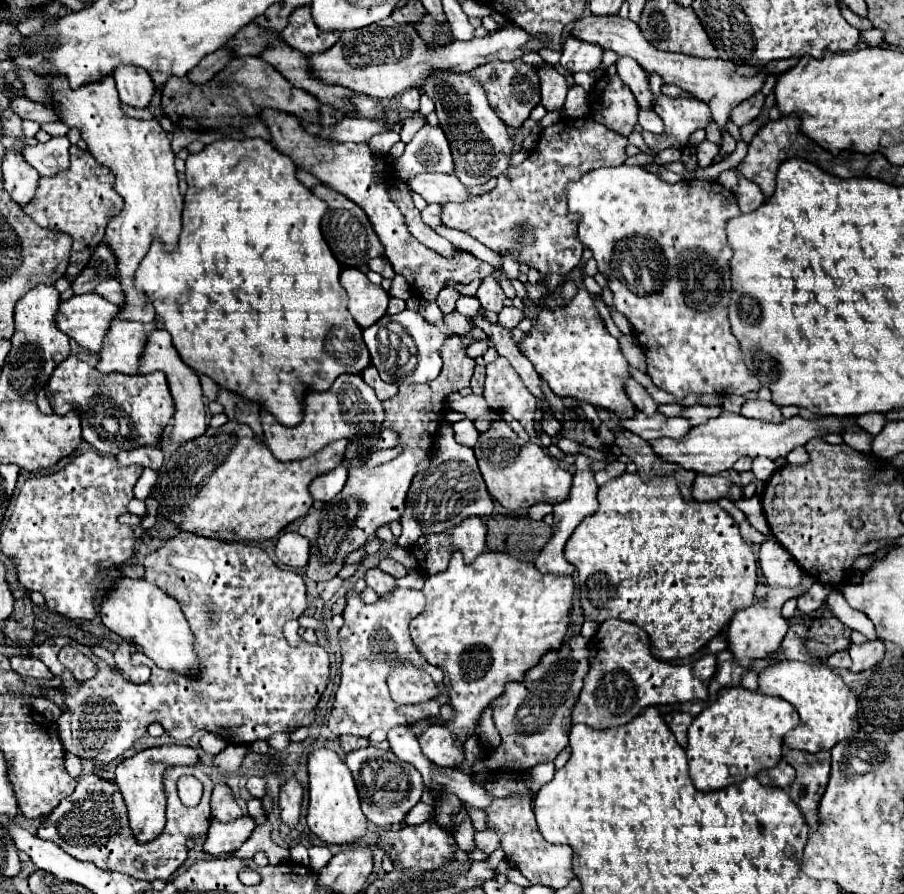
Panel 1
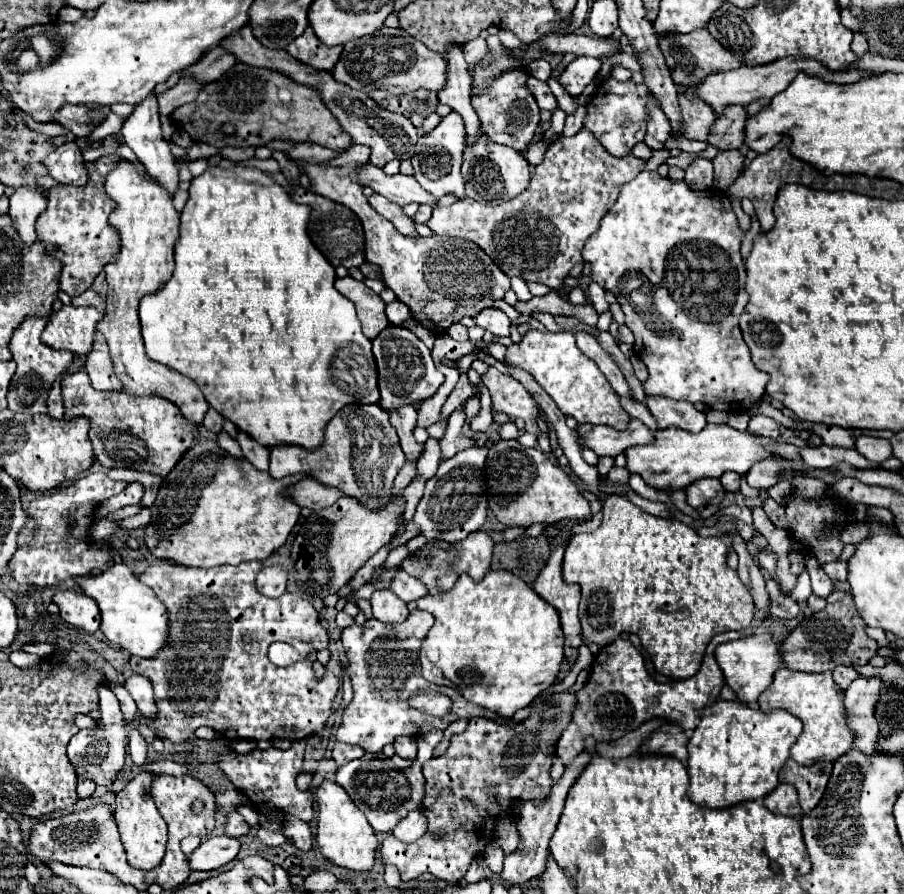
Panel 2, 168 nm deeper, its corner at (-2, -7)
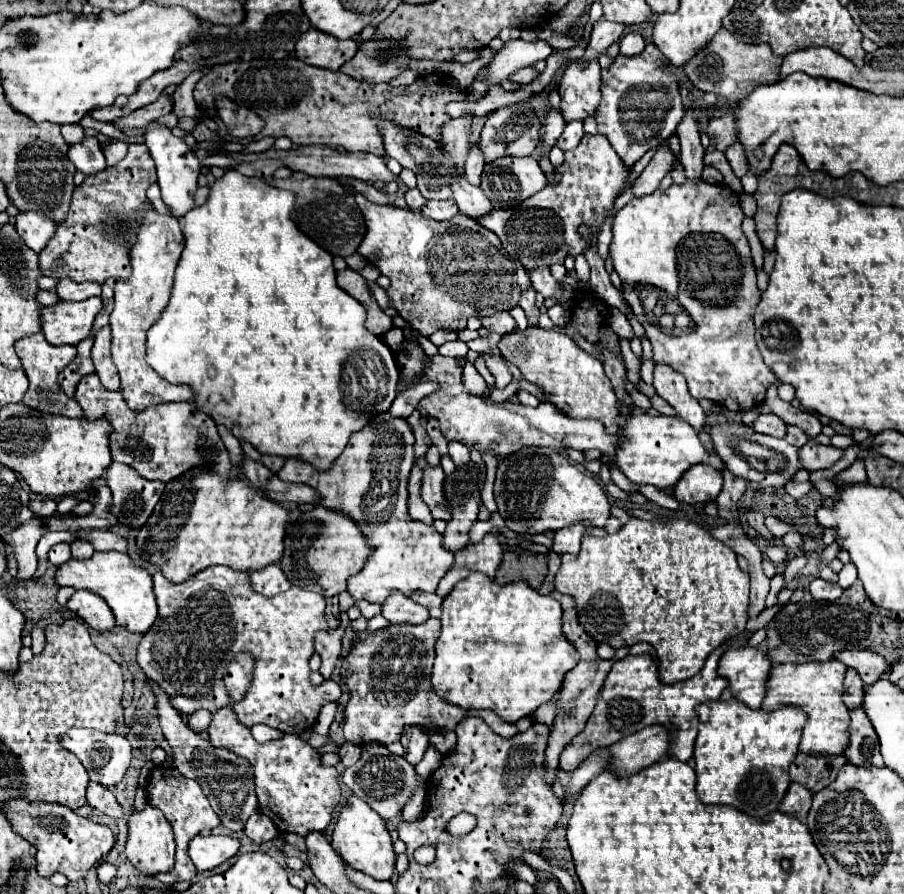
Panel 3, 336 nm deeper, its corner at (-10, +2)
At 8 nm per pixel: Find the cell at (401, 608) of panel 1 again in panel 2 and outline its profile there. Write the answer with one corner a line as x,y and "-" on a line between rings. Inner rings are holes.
415,608
413,612
409,612
407,620
401,622
401,624
383,624
375,618
367,620
363,626
349,626
343,630
343,648
345,648
345,654
347,654
347,674
351,676
351,682
353,682
353,700
349,702
349,706
343,710
343,718
341,718
341,724
337,728
337,740
339,742
347,742
347,744
357,744
361,746
365,752
381,752
381,748
385,744
391,744
395,742
395,738
399,736
419,736
419,734
425,734
429,732
431,728
437,728
437,730
445,730
451,722
459,720
459,718
473,718
473,716
485,716
485,710
473,702
467,702
455,688
445,688
445,690
439,690
437,684
429,684
419,672
421,672
421,666
419,666
419,648
421,648
421,642
423,638
427,636
429,628
433,626
433,616
425,610
419,610
-
421,688
427,688
427,690
439,690
443,694
447,694
451,700
453,700
453,710
443,716
443,718
435,718
435,716
429,716
429,714
423,714
423,712
417,712
415,708
411,708
405,700
415,692
415,690
421,690

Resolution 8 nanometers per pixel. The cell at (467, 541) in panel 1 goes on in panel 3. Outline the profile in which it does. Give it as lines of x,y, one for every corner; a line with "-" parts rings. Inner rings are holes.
487,533
481,543
477,543
477,545
471,543
465,549
455,553
455,563
453,563
451,571
447,571
447,575
441,579
437,593
441,597
445,597
455,587
457,581
469,577
475,571
485,573
489,579
493,579
501,559
503,559
503,549
501,549
497,537

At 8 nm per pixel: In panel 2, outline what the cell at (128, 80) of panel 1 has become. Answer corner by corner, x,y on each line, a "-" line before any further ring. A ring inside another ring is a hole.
147,96
139,104
135,104
131,116
125,120
125,124
121,128
121,136
123,136
123,142
135,152
139,162
143,162
147,166
147,172
151,176
155,176
155,180
161,186
165,186
169,190
169,194
173,196
175,190
177,190
177,184
179,184
179,176
177,176
179,168
177,168
177,158
169,150
169,142
165,142
163,136
161,136
159,106
157,106
157,98
155,96

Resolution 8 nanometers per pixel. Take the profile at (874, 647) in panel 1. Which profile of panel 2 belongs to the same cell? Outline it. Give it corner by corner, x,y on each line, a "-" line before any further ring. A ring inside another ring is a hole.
859,676
845,690
845,708
849,728
855,732
855,748
873,754
879,742
879,726
873,716
873,708
881,690
879,678

